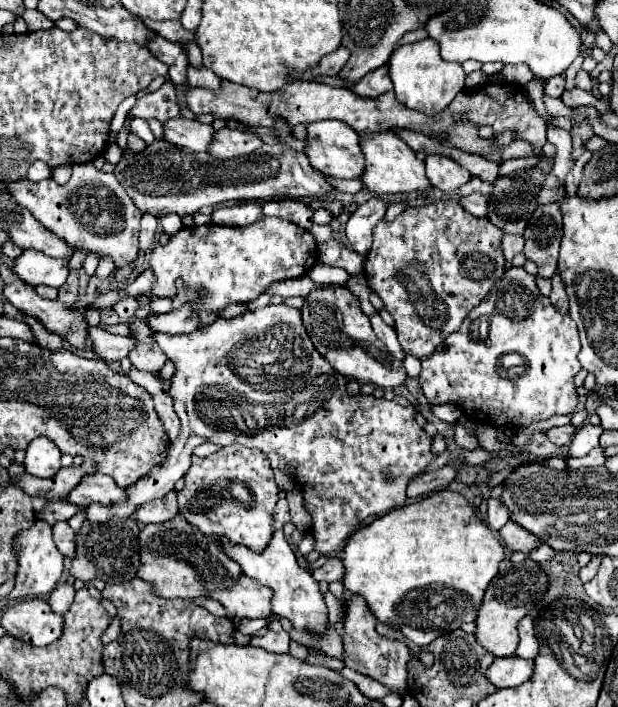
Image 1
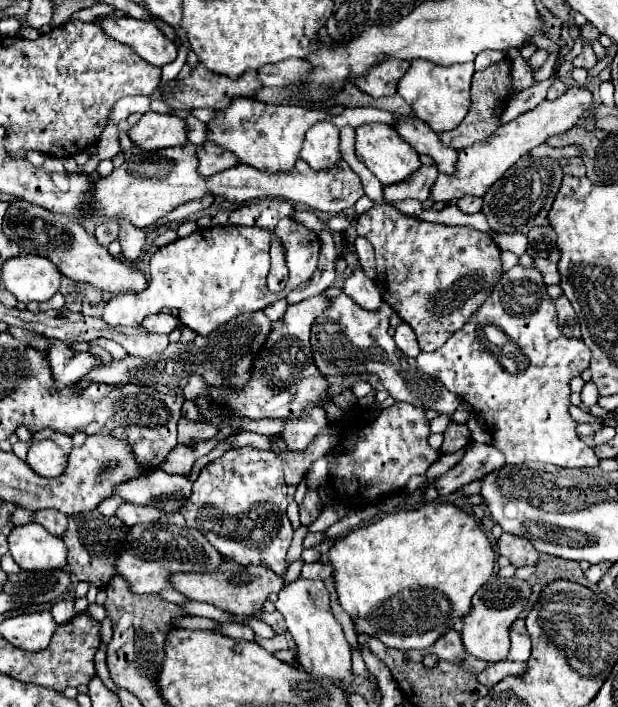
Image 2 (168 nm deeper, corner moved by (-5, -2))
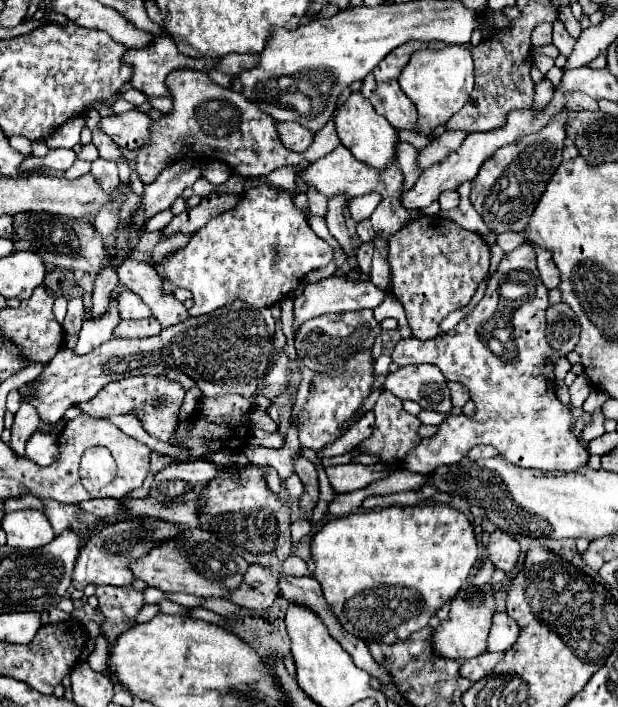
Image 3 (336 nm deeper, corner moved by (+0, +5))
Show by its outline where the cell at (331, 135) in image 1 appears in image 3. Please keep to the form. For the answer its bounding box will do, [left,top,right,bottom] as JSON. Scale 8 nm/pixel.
[277,122,315,152]

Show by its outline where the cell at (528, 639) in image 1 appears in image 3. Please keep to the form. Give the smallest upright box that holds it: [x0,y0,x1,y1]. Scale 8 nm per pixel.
[489,612,519,652]

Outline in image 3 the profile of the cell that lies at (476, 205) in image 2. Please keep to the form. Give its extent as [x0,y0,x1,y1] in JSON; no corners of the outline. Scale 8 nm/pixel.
[439,192,459,212]

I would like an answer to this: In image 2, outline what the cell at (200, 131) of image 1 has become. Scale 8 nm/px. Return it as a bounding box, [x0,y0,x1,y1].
[128,113,188,151]

